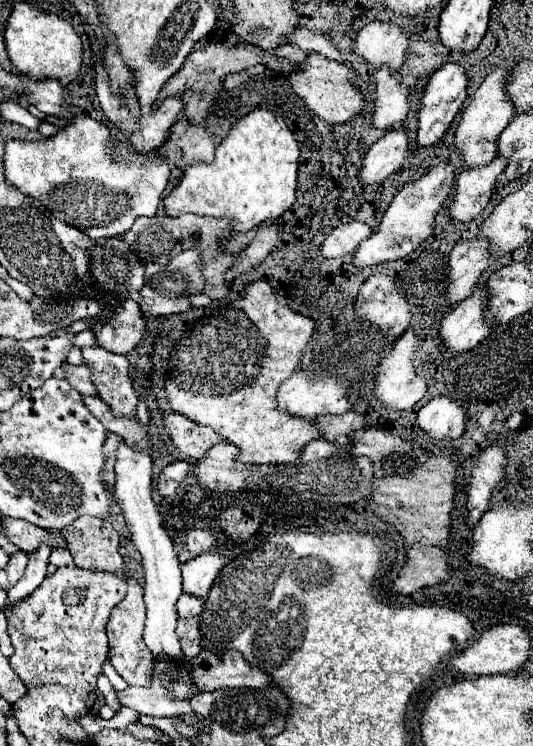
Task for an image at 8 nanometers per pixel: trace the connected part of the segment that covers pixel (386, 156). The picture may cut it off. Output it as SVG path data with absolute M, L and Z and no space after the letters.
M393 126L367 152L359 172L359 180L365 184L383 182L387 176L401 170L407 156L409 156L409 130L403 126Z

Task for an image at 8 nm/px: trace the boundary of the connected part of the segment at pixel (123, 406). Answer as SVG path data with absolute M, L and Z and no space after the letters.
M101 346L83 348L83 360L93 370L95 386L99 386L99 396L107 402L115 414L135 414L137 392L129 376L129 360L125 356L115 356Z

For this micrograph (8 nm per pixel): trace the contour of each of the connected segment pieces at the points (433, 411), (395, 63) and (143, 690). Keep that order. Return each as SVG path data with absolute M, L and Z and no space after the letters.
M435 396L417 412L419 426L433 438L459 438L465 432L467 414L463 406L449 396Z
M371 22L357 34L353 50L371 68L389 64L391 70L397 70L405 62L407 46L409 32L405 26L393 22Z
M163 658L153 660L153 674L151 674L151 686L129 686L123 692L117 692L117 698L121 704L135 708L139 714L147 716L179 716L179 714L191 714L193 708L189 704L189 698L177 700L171 698L171 684L179 678L179 674L185 672L191 684L191 694L197 694L197 684L191 678L191 662L171 662Z

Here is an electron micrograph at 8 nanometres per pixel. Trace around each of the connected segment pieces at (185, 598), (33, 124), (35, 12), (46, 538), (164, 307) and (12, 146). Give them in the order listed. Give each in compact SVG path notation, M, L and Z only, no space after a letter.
M181 594L177 602L177 614L179 618L189 618L189 616L199 616L205 610L205 600L191 596L191 594Z
M5 100L3 106L1 106L1 116L9 122L17 122L29 130L37 130L41 120L35 118L29 110L25 110L21 104L15 104L13 100Z
M27 2L15 4L11 12L11 20L5 28L5 46L11 58L11 64L29 78L45 80L55 78L69 86L77 80L83 66L83 42L75 28L61 16L33 8Z
M3 518L3 534L23 552L33 554L39 550L39 546L45 542L51 550L59 550L59 548L67 548L65 540L55 532L51 534L45 528L33 526L31 522L25 520L17 520L17 518Z
M189 248L181 254L177 254L169 264L157 264L149 262L145 270L145 286L139 292L143 296L141 310L149 312L153 316L165 316L165 314L181 314L191 308L189 298L195 294L203 292L205 280L203 280L203 264L201 264L201 250L199 248Z
M79 114L69 122L67 128L63 128L49 140L9 140L9 144L5 144L5 178L23 194L37 198L43 206L51 210L55 218L75 226L89 238L99 240L125 234L139 216L157 214L157 208L163 200L165 184L169 180L169 166L163 160L157 160L155 164L133 162L131 146L127 142L119 142L113 130L103 126L101 122Z

